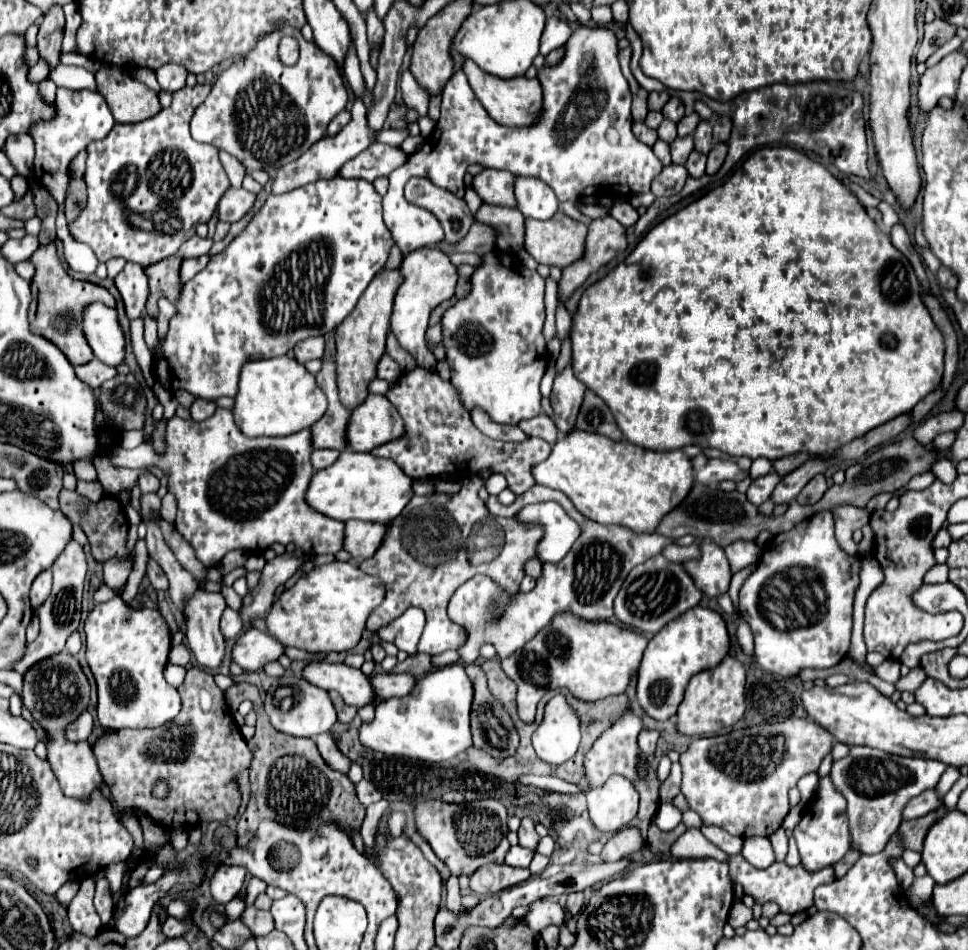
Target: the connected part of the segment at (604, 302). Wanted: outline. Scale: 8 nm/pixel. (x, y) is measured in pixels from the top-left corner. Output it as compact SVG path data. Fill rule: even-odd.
M763 146L753 152L723 186L709 190L699 200L653 226L625 258L621 270L611 270L587 286L573 314L571 350L575 378L611 408L625 440L651 450L677 450L695 444L701 448L717 448L731 456L749 456L751 460L761 456L775 460L795 452L821 454L859 438L899 414L911 412L913 406L939 384L945 354L943 334L919 298L917 276L909 260L903 258L889 236L877 228L845 184L819 162L813 162L789 146Z

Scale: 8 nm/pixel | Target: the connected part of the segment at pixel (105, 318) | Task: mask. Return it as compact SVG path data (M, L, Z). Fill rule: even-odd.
M103 302L87 306L83 316L83 332L95 356L107 366L119 366L125 362L125 334L119 324L115 308Z

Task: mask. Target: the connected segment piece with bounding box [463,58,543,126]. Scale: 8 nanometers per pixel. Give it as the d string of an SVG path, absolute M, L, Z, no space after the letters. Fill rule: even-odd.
M469 58L463 62L463 72L477 96L477 100L483 104L483 108L487 110L487 114L503 126L525 126L525 124L533 124L537 120L537 114L541 112L541 84L539 80L529 80L525 76L513 78L511 82L503 82L499 78L491 78L491 74L483 74L483 70L479 70L479 66L475 66L475 62L471 62Z

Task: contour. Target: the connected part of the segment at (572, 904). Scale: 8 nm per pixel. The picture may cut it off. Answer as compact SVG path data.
M573 892L573 894L567 896L567 904L565 904L565 908L567 908L571 914L577 914L577 912L583 908L583 902L585 902L583 892Z

